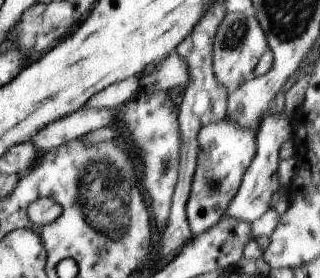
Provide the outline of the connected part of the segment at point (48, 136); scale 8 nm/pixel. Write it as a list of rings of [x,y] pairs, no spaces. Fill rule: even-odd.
[[[84,105],[80,110],[40,128],[38,134],[32,136],[32,144],[36,144],[40,154],[64,142],[68,144],[71,140],[80,138],[88,132],[116,124],[114,118],[116,111]]]

